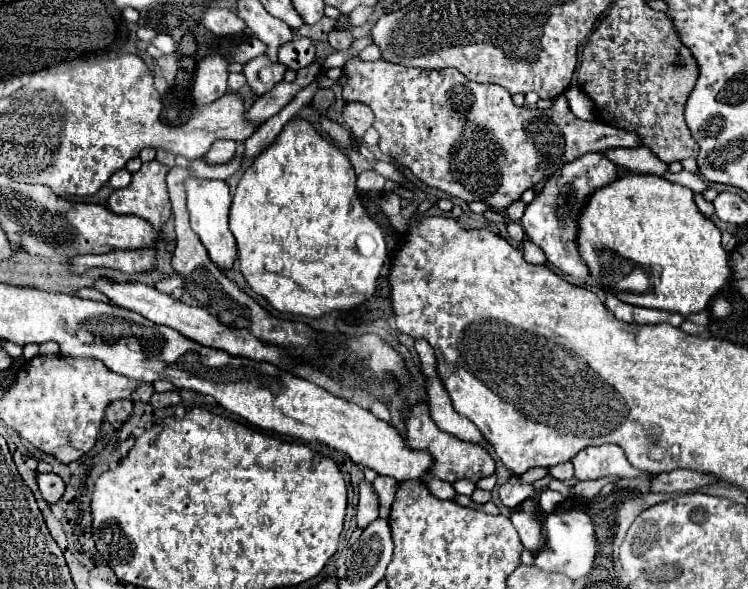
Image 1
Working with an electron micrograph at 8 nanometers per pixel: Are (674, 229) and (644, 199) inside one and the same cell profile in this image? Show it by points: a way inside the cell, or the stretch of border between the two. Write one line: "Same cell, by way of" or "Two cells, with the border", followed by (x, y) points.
Same cell, by way of (669, 234), (659, 218)

